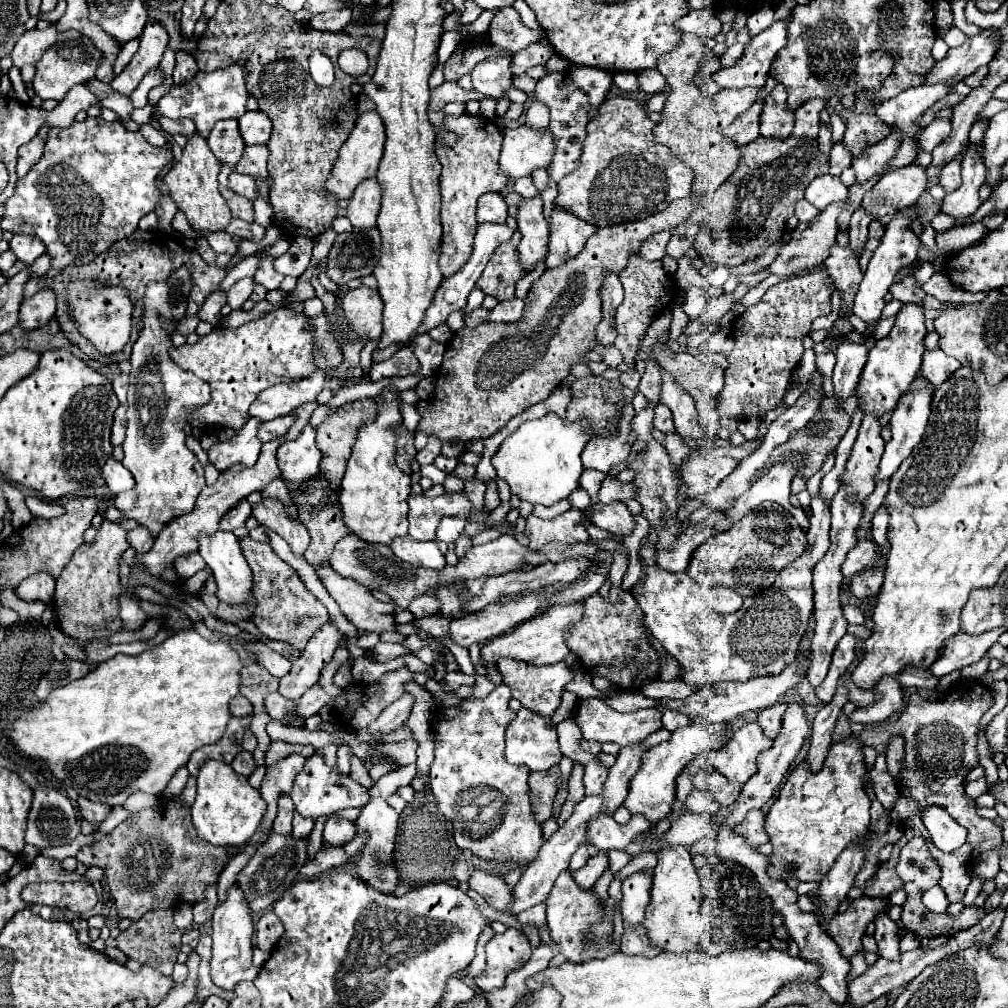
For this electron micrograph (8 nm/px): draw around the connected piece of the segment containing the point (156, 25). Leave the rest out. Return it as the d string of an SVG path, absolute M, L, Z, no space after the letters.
M150 19L140 35L140 49L138 53L134 55L134 59L126 65L126 69L116 75L110 83L110 87L114 87L114 91L122 93L122 95L130 95L138 83L142 81L142 77L158 67L160 59L162 59L162 53L168 45L168 31L164 29L164 25L160 21L154 21Z

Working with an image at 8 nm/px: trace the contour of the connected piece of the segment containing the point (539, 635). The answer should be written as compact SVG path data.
M580 603L554 605L554 607L546 609L546 611L542 611L540 615L536 615L534 619L528 619L526 623L520 623L518 627L514 627L512 633L498 635L498 639L492 639L490 643L486 643L482 647L480 663L484 667L496 665L498 659L502 659L502 657L518 659L518 661L532 663L532 665L554 665L554 663L560 663L570 653L566 643L564 643L564 631L570 629L570 625L574 621L578 621L580 617L582 617L582 605Z

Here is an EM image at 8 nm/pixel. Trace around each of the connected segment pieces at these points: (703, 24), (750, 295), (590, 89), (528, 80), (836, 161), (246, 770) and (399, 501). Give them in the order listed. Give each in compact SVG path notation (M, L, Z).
M700 9L700 11L690 11L688 15L680 17L676 21L676 29L682 33L694 33L702 39L714 39L720 33L722 23L712 9Z
M768 277L766 281L762 281L762 285L760 287L756 287L756 289L750 289L738 303L740 305L744 305L744 307L750 307L750 305L754 305L754 303L758 303L758 299L766 293L766 289L770 287L770 285L774 285L774 283L778 283L780 279L778 277Z
M572 67L568 73L572 83L590 97L588 119L592 119L594 115L598 115L602 99L606 99L606 95L610 93L612 75L608 71L598 71L594 67Z
M524 73L524 75L514 75L514 83L512 83L512 85L514 85L516 89L532 95L532 93L534 93L534 87L536 87L536 81Z
M836 143L832 147L832 155L830 155L830 175L840 177L840 173L844 169L848 169L850 163L852 163L852 157L850 157L848 149L842 143Z
M240 751L240 753L234 757L232 767L234 767L234 771L238 771L240 775L246 775L246 777L250 777L252 771L256 769L256 765L254 765L254 761L252 761L252 755L250 755L248 751Z
M384 391L378 397L378 417L374 423L368 423L358 433L354 451L348 459L348 467L342 479L340 505L342 519L350 533L368 543L386 543L390 545L396 537L408 535L408 495L410 495L410 475L402 473L396 467L396 433L394 427L402 423L400 415L400 395L396 391Z

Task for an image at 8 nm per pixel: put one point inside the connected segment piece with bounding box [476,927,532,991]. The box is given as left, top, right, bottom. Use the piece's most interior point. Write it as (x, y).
(505, 953)

